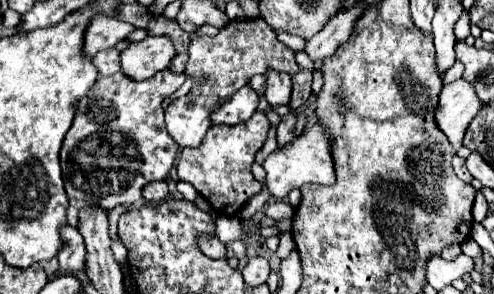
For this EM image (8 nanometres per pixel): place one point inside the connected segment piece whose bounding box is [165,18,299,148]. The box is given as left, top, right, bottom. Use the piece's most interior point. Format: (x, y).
(220, 65)

